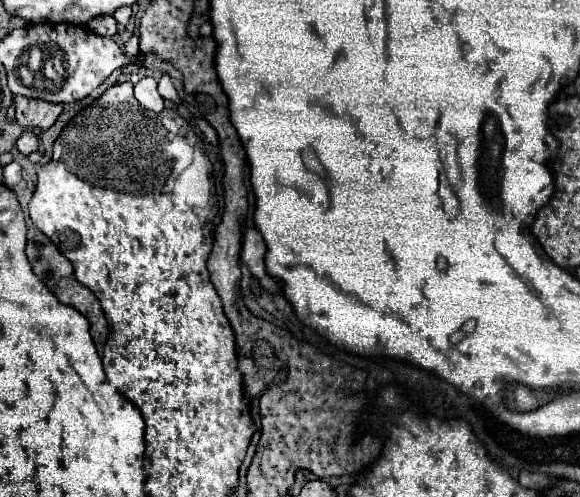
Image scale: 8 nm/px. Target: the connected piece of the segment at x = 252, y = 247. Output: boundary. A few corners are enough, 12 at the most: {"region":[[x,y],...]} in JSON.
{"region":[[243,229],[241,261],[271,293],[279,283],[265,273],[265,243],[257,229]]}

